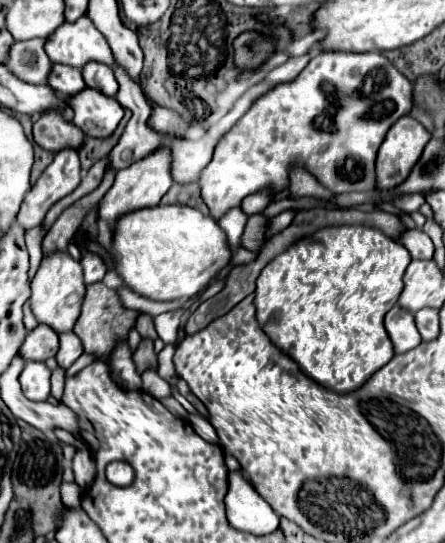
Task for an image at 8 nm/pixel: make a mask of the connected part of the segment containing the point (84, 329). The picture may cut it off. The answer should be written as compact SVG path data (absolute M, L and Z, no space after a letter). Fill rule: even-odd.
M92 283L92 285L86 285L86 295L82 301L78 323L74 325L74 333L82 339L86 353L96 353L96 355L102 353L102 357L106 357L116 337L120 339L128 337L128 329L136 323L136 317L138 313L132 309L126 309L114 289L108 289L104 283Z

